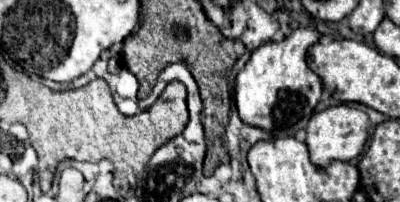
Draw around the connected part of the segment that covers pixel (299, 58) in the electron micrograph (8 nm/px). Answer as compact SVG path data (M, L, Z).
M304 27L292 31L280 43L272 41L252 51L246 67L238 73L234 85L236 107L244 123L276 131L276 129L288 129L296 125L300 119L310 117L314 113L314 107L322 95L322 81L308 67L306 53L308 47L320 41L320 37L322 33L316 31L314 27Z

